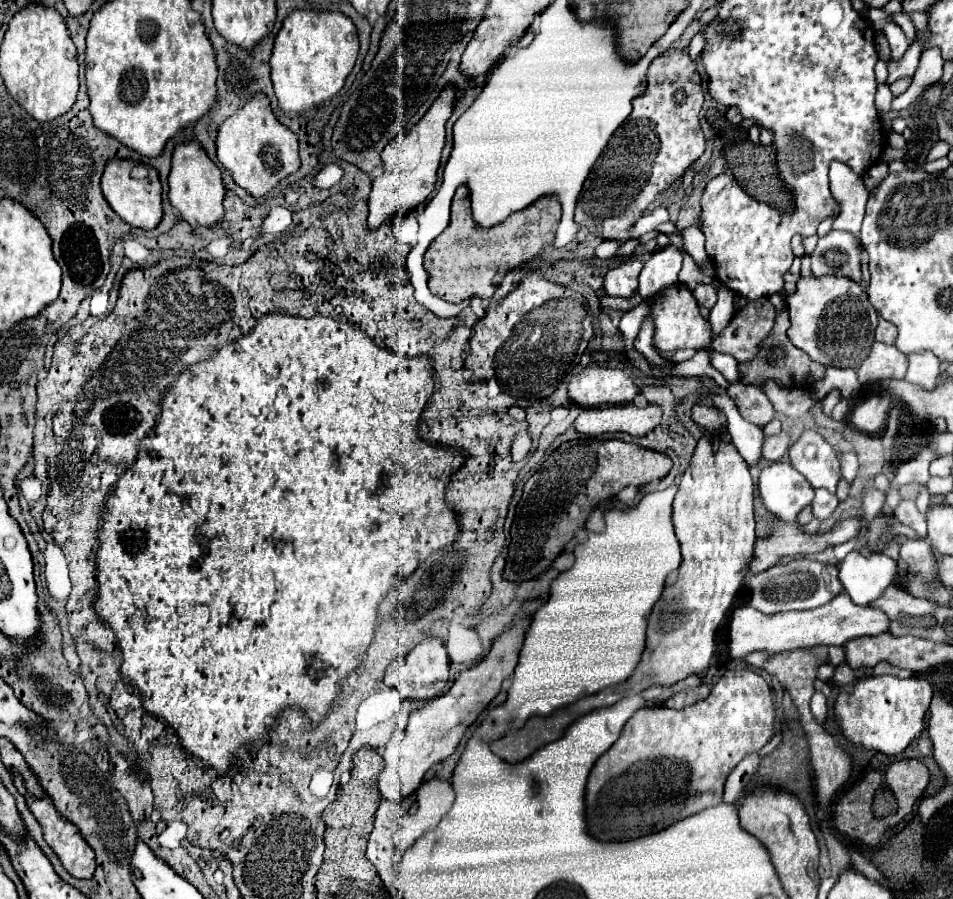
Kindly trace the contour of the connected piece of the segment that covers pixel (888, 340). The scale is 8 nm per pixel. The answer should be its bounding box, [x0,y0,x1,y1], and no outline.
[876,320,896,344]

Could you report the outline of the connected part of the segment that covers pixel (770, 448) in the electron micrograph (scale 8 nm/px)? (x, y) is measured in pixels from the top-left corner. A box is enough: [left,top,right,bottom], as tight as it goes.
[762,432,790,462]

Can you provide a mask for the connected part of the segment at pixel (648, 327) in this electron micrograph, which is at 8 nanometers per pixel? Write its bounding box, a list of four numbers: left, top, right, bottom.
[634,318,672,372]

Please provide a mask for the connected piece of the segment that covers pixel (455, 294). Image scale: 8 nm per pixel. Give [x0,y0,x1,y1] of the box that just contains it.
[424,186,562,304]

